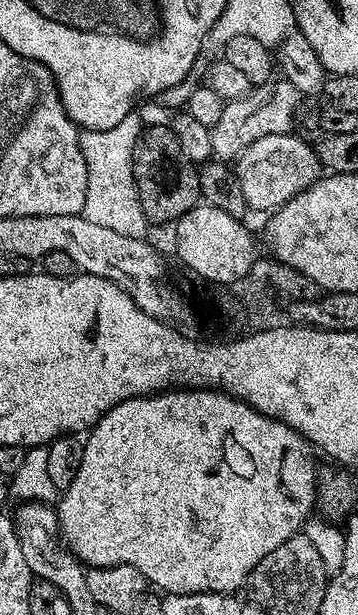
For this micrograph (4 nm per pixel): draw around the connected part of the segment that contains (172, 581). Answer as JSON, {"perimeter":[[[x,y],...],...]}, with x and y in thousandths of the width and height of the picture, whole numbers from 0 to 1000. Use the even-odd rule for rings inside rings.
{"perimeter":[[[494,631],[461,637],[436,637],[427,644],[360,647],[316,667],[304,667],[265,688],[265,694],[240,704],[232,715],[232,750],[215,777],[173,795],[159,813],[165,862],[176,868],[176,883],[243,924],[302,924],[304,920],[383,920],[405,933],[413,951],[458,956],[466,966],[550,966],[553,963],[665,964],[701,937],[701,928],[740,907],[740,901],[774,894],[785,881],[838,870],[885,820],[885,766],[880,767],[883,730],[830,699],[796,693],[796,686],[751,680],[707,667],[656,644],[640,644],[609,634],[536,634]]]}

